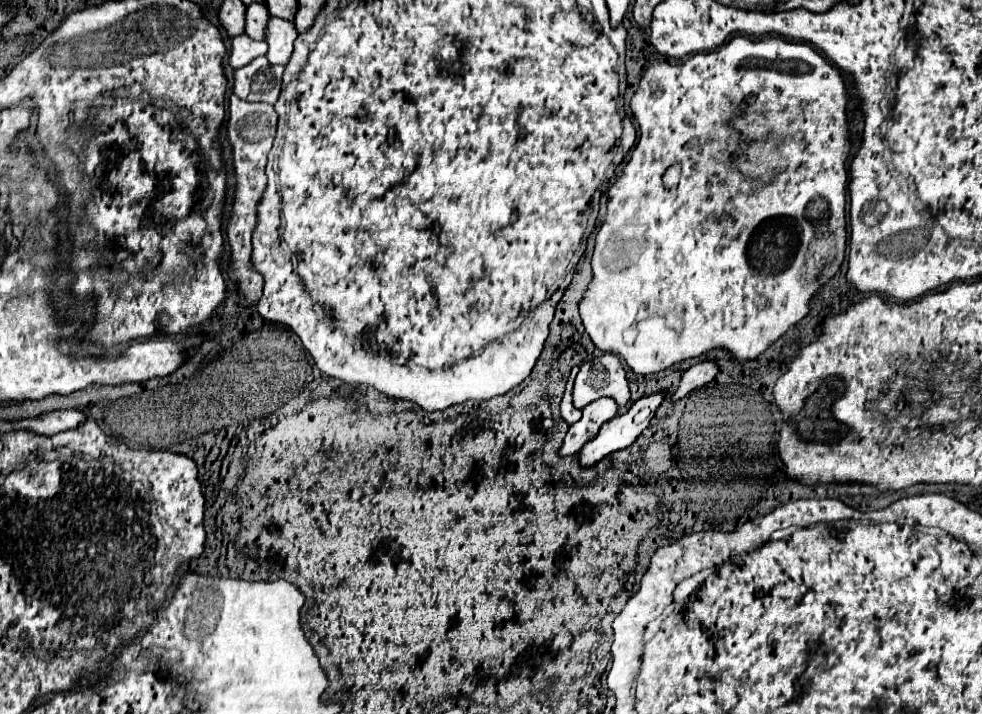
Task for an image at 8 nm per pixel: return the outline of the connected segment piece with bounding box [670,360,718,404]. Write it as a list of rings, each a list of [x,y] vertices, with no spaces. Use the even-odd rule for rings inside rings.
[[[708,360],[696,364],[696,366],[692,366],[690,370],[684,372],[684,376],[682,376],[682,380],[680,380],[680,386],[678,386],[676,392],[672,394],[670,402],[674,404],[674,402],[682,400],[686,394],[690,394],[692,390],[702,388],[704,384],[708,384],[708,382],[716,376],[716,372],[718,372],[716,364],[714,364],[714,362],[708,362]]]

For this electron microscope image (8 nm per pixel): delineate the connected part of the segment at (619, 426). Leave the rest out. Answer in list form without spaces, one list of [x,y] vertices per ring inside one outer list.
[[[652,394],[646,398],[640,398],[638,402],[634,402],[630,406],[630,410],[622,416],[612,418],[610,422],[606,422],[600,432],[596,434],[596,438],[588,440],[582,450],[580,450],[580,466],[582,468],[592,468],[594,464],[598,464],[602,458],[606,458],[608,454],[616,452],[616,450],[624,450],[628,448],[644,430],[642,426],[634,424],[632,418],[642,410],[642,408],[652,408],[656,410],[656,406],[660,406],[664,400],[664,394]]]

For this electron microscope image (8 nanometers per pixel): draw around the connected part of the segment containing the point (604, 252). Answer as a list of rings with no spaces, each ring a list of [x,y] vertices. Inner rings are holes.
[[[732,36],[728,42],[724,42],[724,46],[716,48],[716,50],[698,52],[698,54],[690,56],[688,60],[674,62],[674,64],[658,60],[644,70],[644,76],[642,76],[640,84],[636,86],[632,102],[630,102],[634,120],[638,124],[640,138],[634,146],[634,152],[628,160],[628,164],[622,170],[622,176],[608,188],[608,212],[606,212],[606,220],[600,226],[600,232],[596,234],[596,248],[592,254],[592,280],[584,292],[584,298],[580,300],[580,318],[582,318],[584,330],[590,336],[590,340],[594,342],[594,346],[602,352],[618,354],[622,360],[626,360],[626,364],[632,368],[634,374],[642,374],[642,376],[658,374],[658,372],[670,368],[672,364],[680,364],[684,360],[698,358],[706,352],[718,350],[718,348],[728,350],[730,360],[734,360],[736,364],[746,364],[750,360],[756,360],[790,326],[794,326],[798,320],[802,320],[810,312],[810,302],[820,294],[822,286],[828,284],[834,278],[834,274],[840,270],[840,266],[844,262],[844,252],[846,252],[846,220],[844,220],[846,182],[848,182],[846,158],[848,158],[848,152],[852,146],[850,134],[848,134],[848,120],[846,120],[848,82],[836,66],[832,66],[828,60],[824,60],[824,56],[820,56],[812,46],[808,46],[808,48],[806,46],[808,44],[804,44],[804,42],[796,42],[796,48],[794,48],[794,46],[790,46],[790,40],[782,40],[778,36],[770,36],[770,38]],[[774,88],[778,94],[784,94],[788,100],[802,100],[802,106],[804,106],[804,132],[802,132],[800,140],[790,138],[788,142],[784,142],[780,146],[782,154],[788,156],[788,162],[790,162],[788,170],[782,174],[776,174],[774,184],[770,184],[768,188],[764,188],[760,192],[752,193],[752,188],[748,194],[726,190],[724,200],[720,198],[720,200],[716,200],[716,204],[714,204],[714,200],[703,200],[696,206],[694,200],[704,198],[702,194],[708,186],[706,180],[710,174],[708,166],[712,166],[710,160],[724,160],[728,166],[731,164],[731,157],[723,155],[723,152],[721,155],[703,155],[702,153],[702,147],[710,140],[710,134],[716,132],[716,124],[728,122],[740,114],[732,102],[738,102],[742,108],[748,108],[752,104],[752,96],[758,90],[774,90]],[[711,214],[714,214],[714,220],[709,221],[708,216]]]

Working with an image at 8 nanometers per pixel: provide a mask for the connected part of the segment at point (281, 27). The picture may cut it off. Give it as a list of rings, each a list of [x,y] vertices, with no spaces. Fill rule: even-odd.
[[[270,18],[270,24],[266,24],[266,44],[268,44],[266,58],[268,58],[268,62],[286,64],[290,60],[296,36],[298,36],[298,32],[292,22]]]

